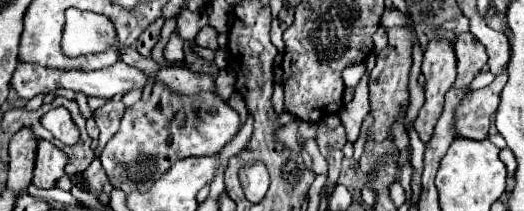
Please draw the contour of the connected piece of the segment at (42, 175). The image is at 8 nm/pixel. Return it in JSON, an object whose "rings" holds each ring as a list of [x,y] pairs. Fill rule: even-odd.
{"rings":[[[39,141],[39,155],[35,163],[35,175],[33,185],[39,189],[53,189],[57,181],[65,175],[67,155],[63,155],[57,147],[53,147],[49,141]]]}

